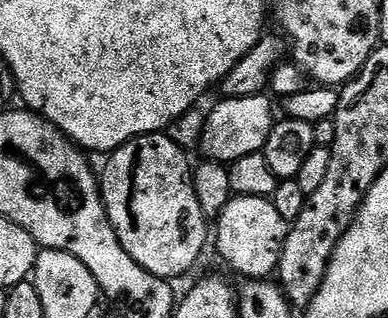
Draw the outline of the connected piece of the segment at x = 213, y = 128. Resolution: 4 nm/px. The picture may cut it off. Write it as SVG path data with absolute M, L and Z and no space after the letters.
M266 93L235 99L222 97L219 100L202 127L202 151L206 154L203 156L207 160L229 165L240 161L240 157L265 152L266 142L276 122L275 100Z

